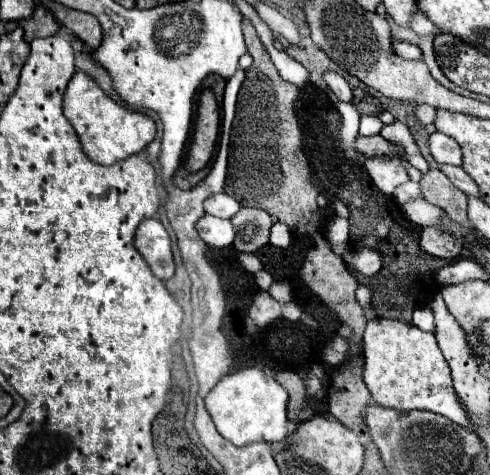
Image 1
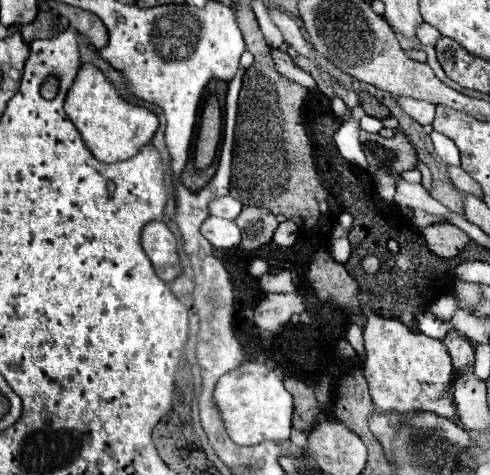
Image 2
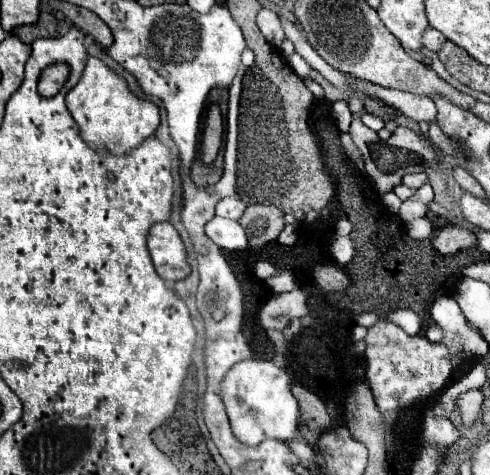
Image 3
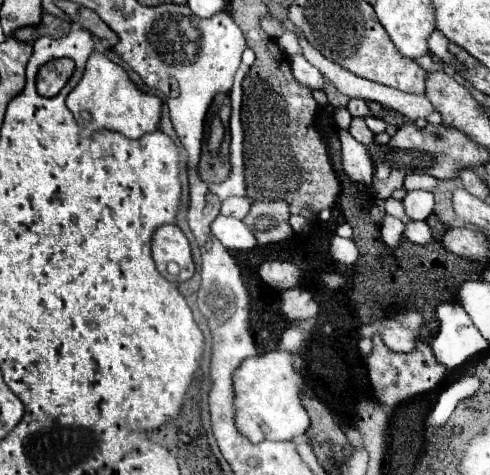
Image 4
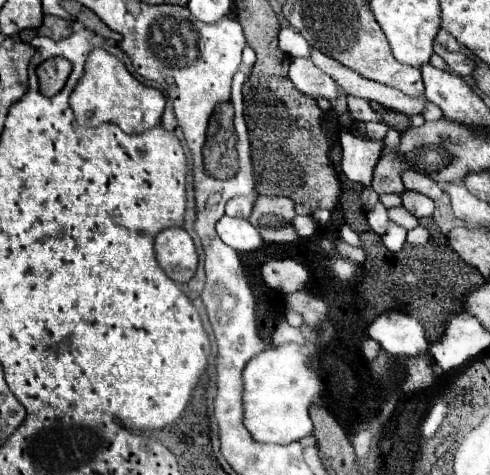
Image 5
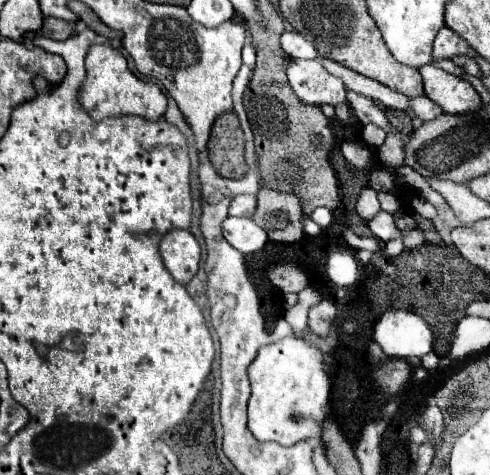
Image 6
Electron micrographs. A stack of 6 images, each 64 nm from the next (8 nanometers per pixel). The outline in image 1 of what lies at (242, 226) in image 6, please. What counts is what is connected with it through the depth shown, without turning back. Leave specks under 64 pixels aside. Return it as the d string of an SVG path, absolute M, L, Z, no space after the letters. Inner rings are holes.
M204 214L200 218L200 222L196 224L196 230L210 248L228 248L234 244L234 238L236 238L236 228L232 226L230 220L216 218L210 214Z

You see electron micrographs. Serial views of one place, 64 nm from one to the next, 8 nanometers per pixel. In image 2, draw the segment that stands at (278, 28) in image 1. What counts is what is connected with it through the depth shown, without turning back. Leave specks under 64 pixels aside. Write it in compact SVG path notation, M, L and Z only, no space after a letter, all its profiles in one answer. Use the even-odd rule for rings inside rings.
M270 8L270 16L272 16L274 24L280 28L280 32L284 34L284 40L286 40L300 56L306 56L306 58L310 58L314 64L318 64L318 60L316 60L316 56L314 56L314 48L304 40L298 22L296 22L294 18L290 18L288 14L276 10L276 8Z

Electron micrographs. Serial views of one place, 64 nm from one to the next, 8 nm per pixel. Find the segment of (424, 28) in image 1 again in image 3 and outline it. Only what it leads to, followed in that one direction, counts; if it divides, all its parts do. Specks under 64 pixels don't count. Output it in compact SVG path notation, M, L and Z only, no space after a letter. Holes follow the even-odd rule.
M428 28L428 30L424 32L424 46L426 46L428 50L432 50L432 52L440 52L440 48L442 48L444 42L446 42L446 38L444 38L438 30Z

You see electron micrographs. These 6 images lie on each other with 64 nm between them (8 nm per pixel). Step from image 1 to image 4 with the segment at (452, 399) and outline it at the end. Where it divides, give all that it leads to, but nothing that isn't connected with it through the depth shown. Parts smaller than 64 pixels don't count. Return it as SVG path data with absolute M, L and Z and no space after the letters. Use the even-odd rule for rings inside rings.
M374 336L372 342L374 342L374 350L366 358L366 362L368 362L368 376L370 376L370 382L374 384L374 394L380 404L394 406L414 394L428 392L428 390L436 388L446 374L446 368L442 364L438 364L438 360L434 358L434 354L426 342L418 342L416 350L410 354L398 354L398 352L388 350L384 346L384 342L380 340L380 336Z

